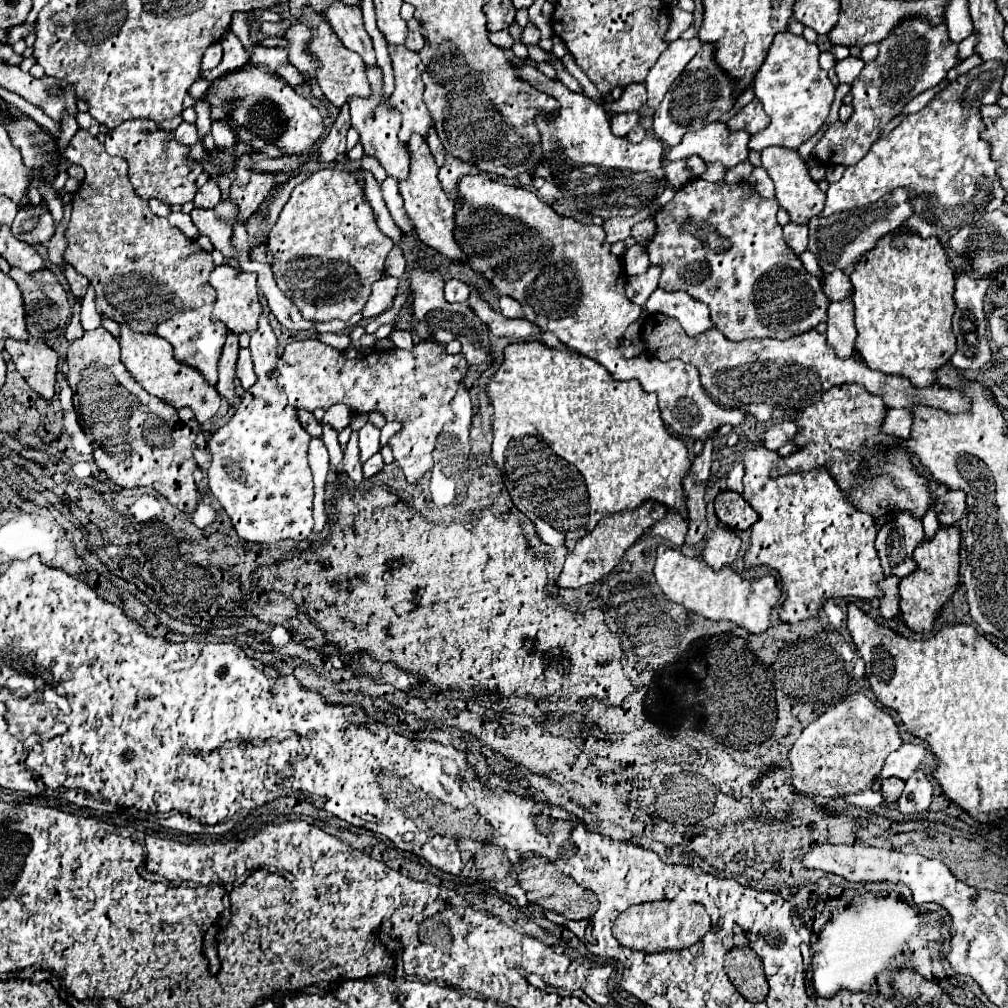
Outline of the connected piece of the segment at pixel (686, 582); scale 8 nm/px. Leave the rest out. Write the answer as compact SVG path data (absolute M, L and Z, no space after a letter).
M666 545L658 547L654 575L668 601L680 603L690 613L696 613L710 621L732 621L752 635L764 633L770 627L770 613L782 597L782 591L778 589L774 577L748 581L730 567L724 567L720 573L716 573L706 565L704 559L684 557L680 551L674 551Z

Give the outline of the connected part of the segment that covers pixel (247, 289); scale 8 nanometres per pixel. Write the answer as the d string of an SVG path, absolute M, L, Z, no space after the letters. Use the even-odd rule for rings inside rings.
M220 265L210 275L210 285L216 289L218 299L212 309L212 319L226 323L228 331L240 335L240 333L254 333L258 325L258 317L262 313L262 305L258 301L258 287L254 273L238 273L230 265Z

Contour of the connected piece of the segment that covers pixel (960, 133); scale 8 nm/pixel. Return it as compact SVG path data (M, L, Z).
M986 61L952 81L926 109L904 117L896 129L872 145L858 165L846 169L844 177L830 185L820 215L864 207L896 187L906 187L914 213L896 231L944 239L972 225L984 213L1000 209L1006 191L996 175L990 149L980 137L984 123L978 111L982 105L992 105L1000 99L1004 73L1006 69L1000 61Z

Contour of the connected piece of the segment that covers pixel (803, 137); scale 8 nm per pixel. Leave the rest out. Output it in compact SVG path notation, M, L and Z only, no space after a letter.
M780 33L774 37L768 57L754 79L754 93L772 121L762 133L750 137L750 151L760 153L770 145L798 149L798 145L808 141L820 129L828 117L836 85L828 79L826 71L820 69L818 57L818 45L808 43L804 37L796 37L792 33Z

